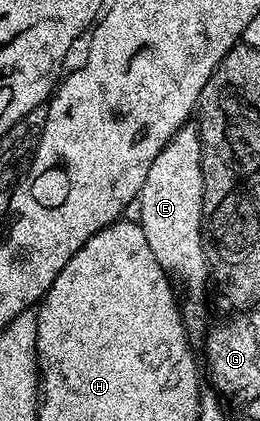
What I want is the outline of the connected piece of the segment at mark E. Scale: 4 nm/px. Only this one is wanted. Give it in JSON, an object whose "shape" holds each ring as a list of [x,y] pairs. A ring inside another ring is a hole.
{"shape":[[[187,125],[158,152],[156,161],[152,161],[148,169],[148,177],[142,179],[142,192],[137,196],[141,202],[139,223],[144,229],[144,237],[148,237],[148,246],[156,261],[160,261],[166,274],[180,288],[182,324],[194,341],[205,340],[212,319],[210,307],[206,304],[206,286],[211,286],[212,276],[202,244],[203,193],[200,137],[193,126]]]}

